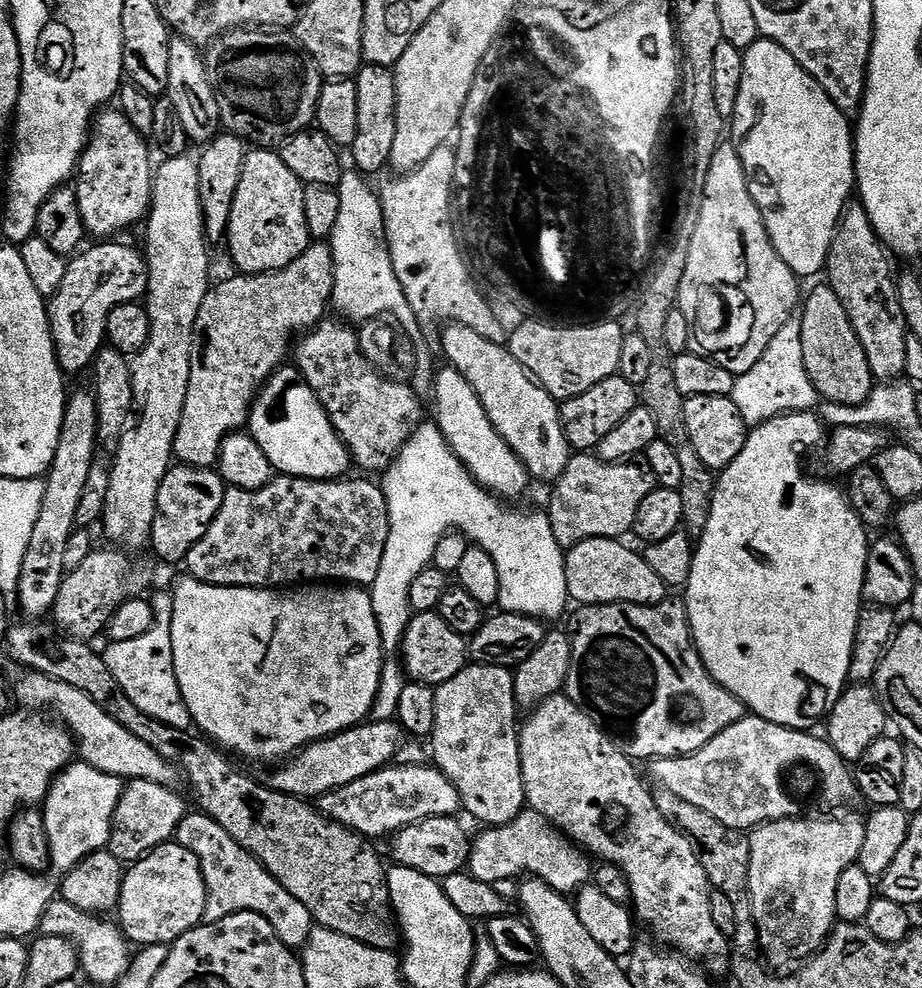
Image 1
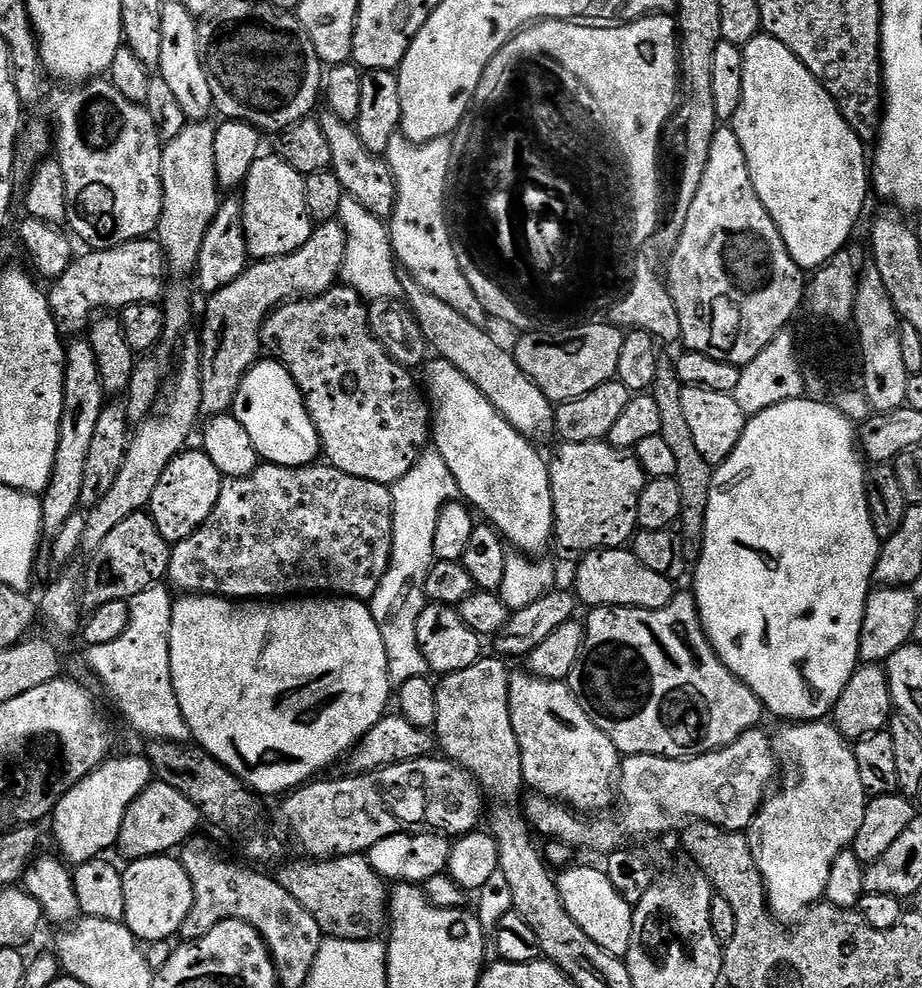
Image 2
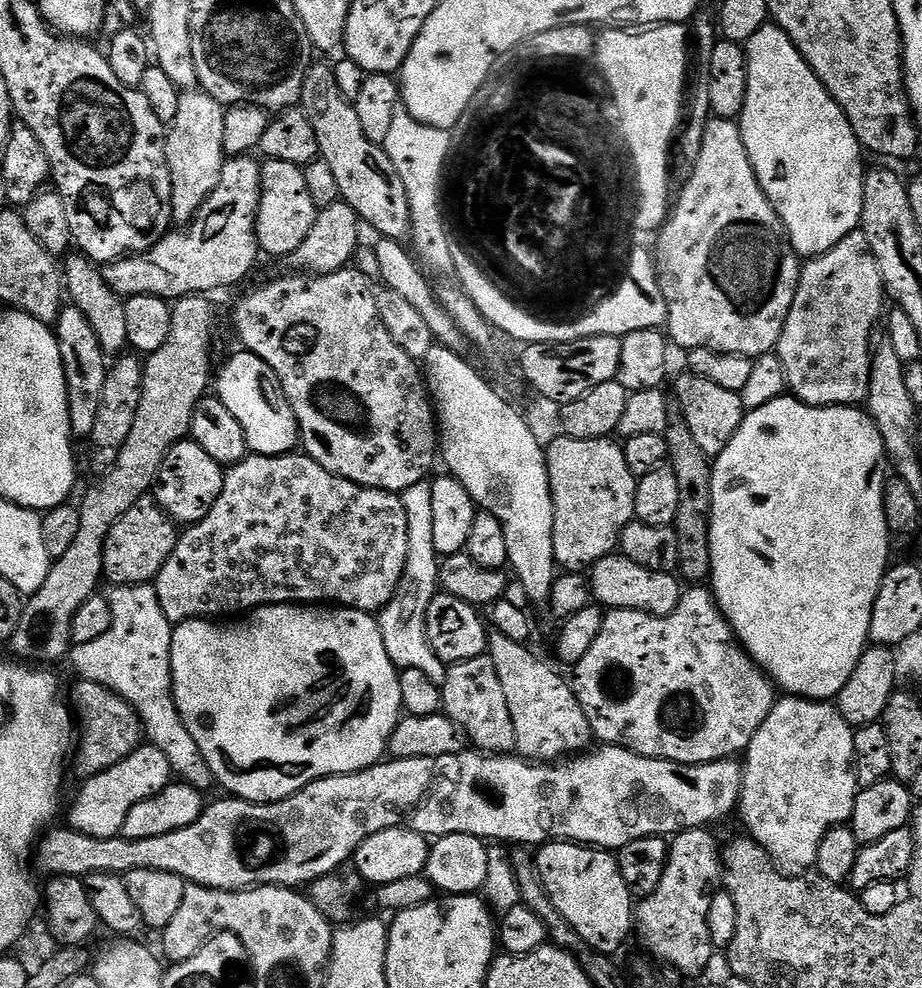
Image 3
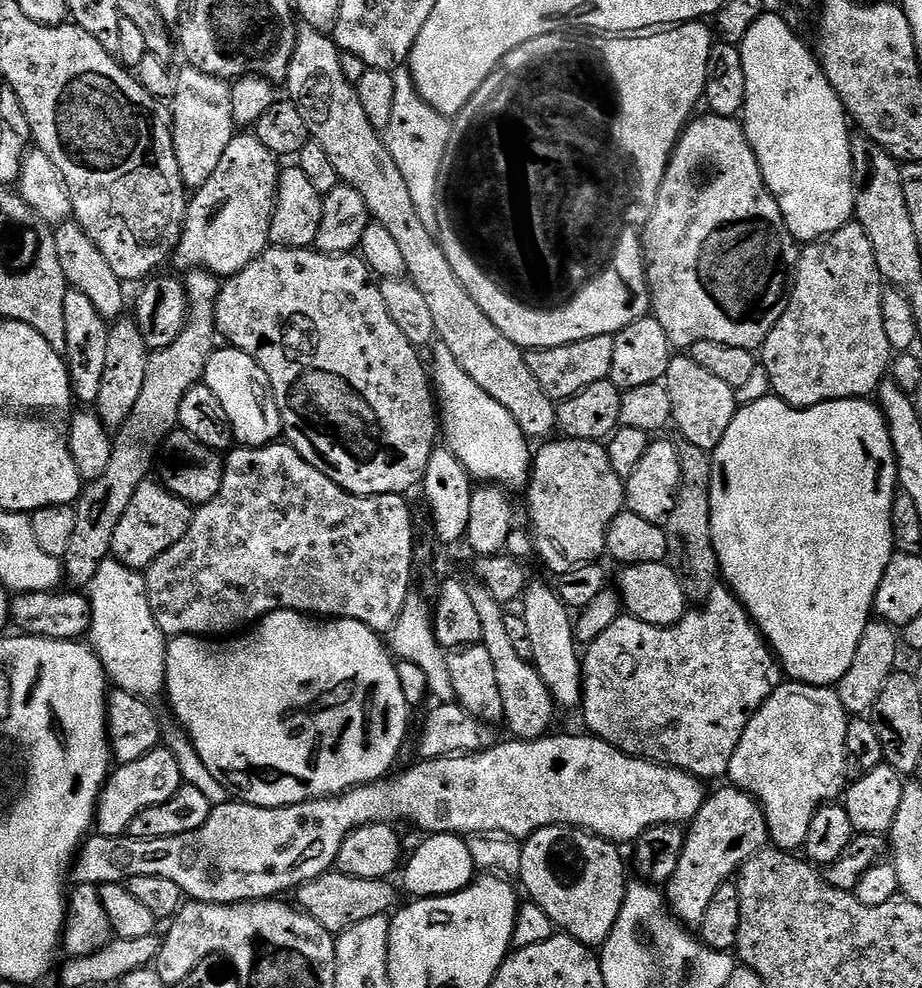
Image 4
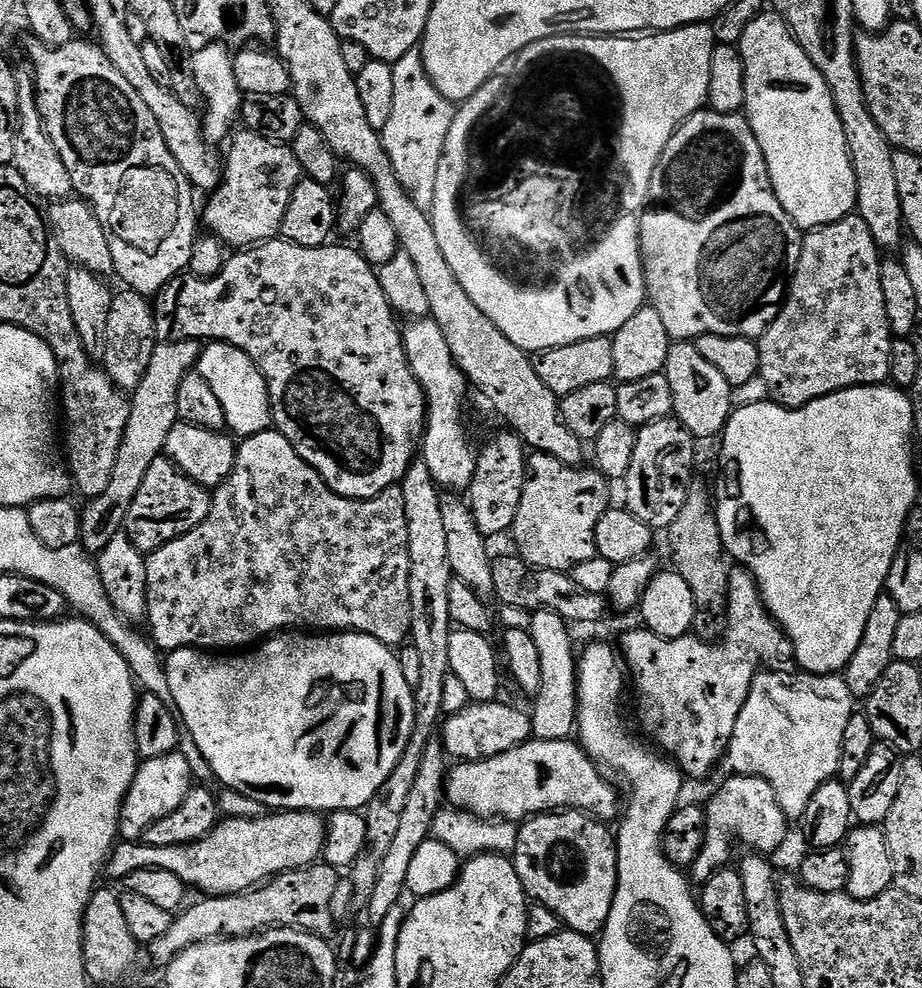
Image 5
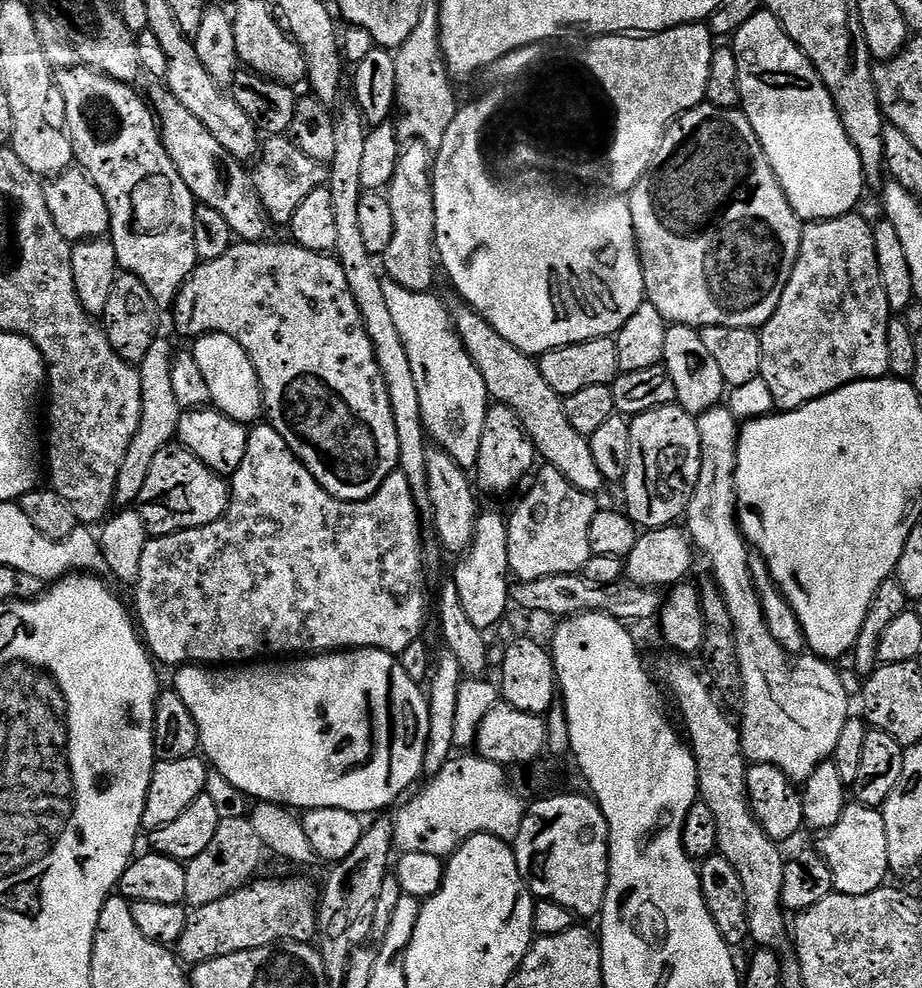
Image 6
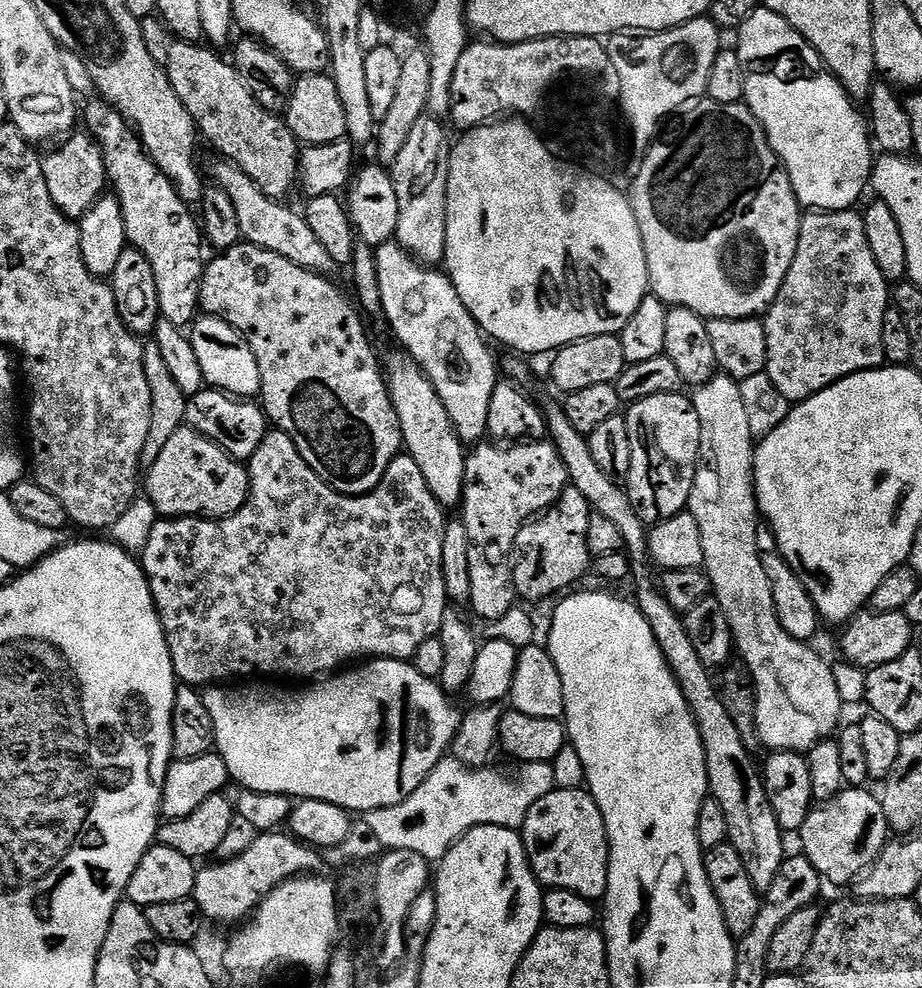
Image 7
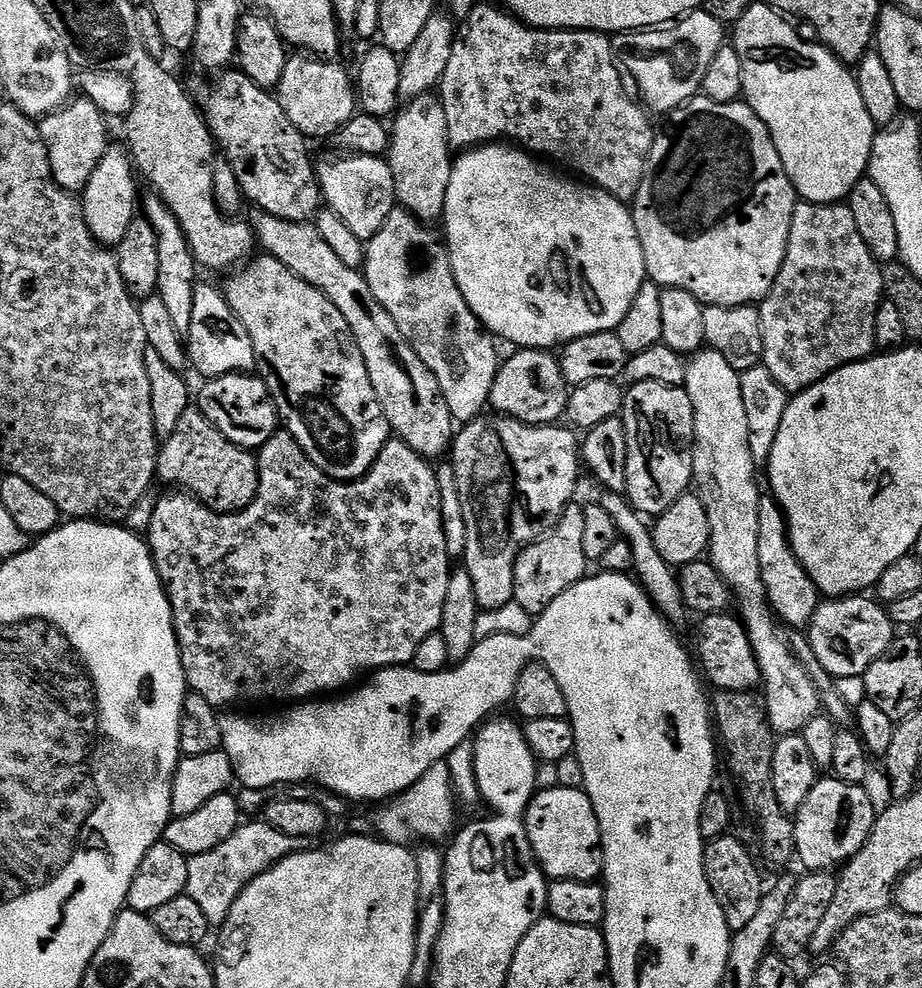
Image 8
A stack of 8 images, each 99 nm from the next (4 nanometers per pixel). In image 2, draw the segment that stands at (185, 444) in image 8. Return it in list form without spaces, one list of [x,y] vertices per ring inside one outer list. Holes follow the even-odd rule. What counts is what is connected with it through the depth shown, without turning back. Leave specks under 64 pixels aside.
[[[147,511],[135,512],[126,518],[126,522],[118,522],[109,536],[102,541],[96,552],[91,553],[88,569],[82,575],[82,604],[85,609],[91,610],[98,606],[106,606],[106,602],[119,600],[133,600],[142,590],[161,583],[168,575],[172,548],[158,534],[158,526],[154,526],[151,515]]]

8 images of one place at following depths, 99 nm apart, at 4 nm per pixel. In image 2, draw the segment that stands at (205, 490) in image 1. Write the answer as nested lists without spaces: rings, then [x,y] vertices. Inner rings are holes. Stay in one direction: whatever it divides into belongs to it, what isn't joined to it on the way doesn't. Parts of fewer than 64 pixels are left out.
[[[192,451],[177,452],[170,466],[162,470],[162,478],[158,478],[158,486],[154,486],[154,494],[147,507],[154,526],[158,526],[158,534],[162,534],[162,538],[169,546],[175,546],[178,542],[190,538],[204,527],[206,518],[210,518],[218,502],[222,483],[218,466],[210,462],[204,451]]]

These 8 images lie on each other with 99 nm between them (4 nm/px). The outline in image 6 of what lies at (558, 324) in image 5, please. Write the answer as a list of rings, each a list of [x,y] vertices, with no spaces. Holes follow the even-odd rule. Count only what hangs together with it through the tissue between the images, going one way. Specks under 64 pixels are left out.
[[[497,83],[485,96],[470,101],[465,108],[463,105],[446,129],[446,138],[442,138],[439,148],[435,149],[432,165],[432,193],[434,194],[434,214],[436,215],[436,255],[439,267],[442,269],[443,275],[445,272],[452,279],[452,284],[456,287],[455,295],[459,299],[469,304],[479,316],[484,316],[486,322],[490,322],[490,326],[494,326],[494,330],[498,330],[498,334],[502,334],[502,338],[506,338],[506,342],[518,346],[518,350],[528,353],[533,358],[549,352],[552,348],[570,346],[603,336],[615,337],[616,331],[626,322],[626,318],[630,318],[630,314],[634,314],[634,310],[638,310],[638,306],[645,303],[646,300],[640,253],[636,250],[636,231],[628,201],[624,198],[586,200],[583,195],[578,195],[575,200],[572,200],[568,196],[559,196],[549,189],[509,193],[489,183],[477,147],[478,131],[480,124],[488,118],[489,112],[492,112],[500,104],[504,90],[505,83]]]

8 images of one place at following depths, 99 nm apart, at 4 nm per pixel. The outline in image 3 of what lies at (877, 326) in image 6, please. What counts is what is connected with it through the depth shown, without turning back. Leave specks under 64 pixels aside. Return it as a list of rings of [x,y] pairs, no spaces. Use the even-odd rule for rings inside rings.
[[[859,230],[846,234],[838,246],[830,246],[826,254],[811,257],[800,269],[800,281],[798,290],[794,294],[794,306],[790,306],[790,314],[786,318],[786,326],[782,326],[782,334],[778,338],[774,354],[779,358],[784,371],[784,382],[787,391],[802,404],[808,404],[811,408],[847,408],[849,406],[860,406],[868,399],[868,387],[870,386],[870,370],[872,369],[872,353],[874,351],[874,339],[872,331],[876,328],[876,323],[881,323],[882,313],[885,311],[886,293],[882,274],[878,270],[878,262],[874,258],[874,250],[870,250],[870,242],[866,242],[866,234]]]

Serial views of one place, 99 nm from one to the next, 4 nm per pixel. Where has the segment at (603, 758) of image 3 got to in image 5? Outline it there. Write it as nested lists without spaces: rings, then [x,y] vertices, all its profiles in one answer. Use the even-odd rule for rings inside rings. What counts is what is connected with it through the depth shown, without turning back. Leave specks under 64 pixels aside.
[[[533,738],[498,758],[457,763],[448,774],[446,800],[453,809],[511,822],[561,810],[587,812],[608,822],[616,812],[616,792],[603,774],[575,739],[546,742]],[[277,811],[275,814],[265,814],[250,818],[221,819],[206,838],[198,842],[190,842],[182,846],[150,846],[135,840],[125,840],[117,843],[108,855],[106,876],[116,882],[122,882],[130,874],[138,874],[138,870],[170,870],[170,874],[178,874],[182,882],[189,889],[196,888],[205,897],[209,896],[233,896],[235,892],[247,892],[248,889],[257,887],[270,880],[274,876],[280,876],[283,872],[309,868],[317,863],[324,854],[324,839],[328,833],[325,817],[319,812],[289,812]]]

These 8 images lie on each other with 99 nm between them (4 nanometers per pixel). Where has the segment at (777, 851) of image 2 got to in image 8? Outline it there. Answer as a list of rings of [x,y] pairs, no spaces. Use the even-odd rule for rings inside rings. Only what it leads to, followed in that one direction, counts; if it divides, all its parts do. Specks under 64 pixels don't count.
[[[705,347],[703,350],[695,353],[687,361],[686,364],[686,378],[684,379],[683,388],[690,394],[690,402],[694,406],[694,439],[692,442],[692,479],[694,481],[695,491],[700,497],[700,501],[706,506],[708,517],[710,518],[710,538],[712,541],[708,543],[707,555],[710,557],[710,562],[716,567],[716,573],[720,575],[725,582],[727,582],[729,589],[734,597],[735,607],[740,607],[738,611],[739,619],[744,625],[744,630],[748,635],[750,646],[754,652],[754,658],[760,667],[760,679],[762,681],[762,699],[764,701],[764,708],[768,712],[768,721],[772,727],[773,732],[777,734],[800,734],[803,733],[804,727],[808,725],[815,716],[821,711],[822,705],[820,703],[820,695],[816,692],[812,679],[808,677],[808,671],[805,665],[801,664],[797,657],[792,655],[792,650],[787,639],[783,640],[780,637],[781,629],[778,627],[777,621],[774,619],[774,613],[768,606],[768,595],[766,594],[766,586],[760,577],[760,567],[758,566],[758,506],[760,505],[760,498],[762,489],[756,485],[756,472],[758,472],[758,465],[754,462],[750,454],[750,446],[746,438],[746,404],[742,402],[742,386],[740,385],[740,373],[734,370],[734,366],[730,366],[730,362],[726,362],[726,358],[722,358],[722,354],[718,354],[713,348]]]

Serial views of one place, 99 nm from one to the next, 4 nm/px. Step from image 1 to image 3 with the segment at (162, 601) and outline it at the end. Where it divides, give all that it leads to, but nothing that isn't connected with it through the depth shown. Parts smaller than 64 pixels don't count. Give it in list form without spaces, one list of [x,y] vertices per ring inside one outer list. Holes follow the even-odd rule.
[[[122,584],[113,587],[107,593],[108,605],[112,611],[112,621],[102,634],[102,638],[94,638],[94,642],[82,642],[75,645],[70,652],[70,661],[76,667],[76,676],[81,680],[98,682],[114,694],[121,696],[138,714],[142,736],[147,743],[152,744],[170,762],[173,773],[183,783],[201,790],[213,787],[212,771],[202,758],[202,750],[198,750],[198,742],[190,738],[190,730],[186,730],[186,722],[182,722],[182,714],[178,714],[178,706],[172,689],[172,629],[174,625],[162,614],[162,606],[158,602],[158,594],[152,584]]]

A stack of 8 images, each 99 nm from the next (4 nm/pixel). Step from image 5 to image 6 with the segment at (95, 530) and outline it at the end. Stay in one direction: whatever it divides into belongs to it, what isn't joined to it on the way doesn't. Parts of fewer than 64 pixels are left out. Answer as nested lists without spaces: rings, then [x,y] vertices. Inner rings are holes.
[[[158,338],[150,350],[146,350],[146,358],[138,366],[142,382],[142,422],[138,426],[138,434],[130,442],[130,450],[126,450],[126,458],[122,462],[122,470],[118,470],[118,486],[115,503],[120,506],[132,506],[139,501],[142,485],[150,475],[150,466],[162,446],[176,440],[176,431],[180,421],[181,408],[174,395],[174,385],[170,379],[174,347],[168,340]]]

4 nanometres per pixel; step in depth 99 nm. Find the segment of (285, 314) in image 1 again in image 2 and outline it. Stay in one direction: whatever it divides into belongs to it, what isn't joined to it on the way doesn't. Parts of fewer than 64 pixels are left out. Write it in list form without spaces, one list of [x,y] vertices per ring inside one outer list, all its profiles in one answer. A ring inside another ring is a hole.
[[[339,219],[328,220],[324,224],[316,224],[306,246],[294,250],[294,254],[249,263],[244,272],[230,282],[230,286],[222,286],[222,290],[207,297],[204,333],[198,336],[202,370],[200,411],[205,417],[219,416],[231,409],[242,378],[261,359],[260,332],[268,313],[275,312],[282,304],[321,296],[337,287],[345,254],[346,230]]]

